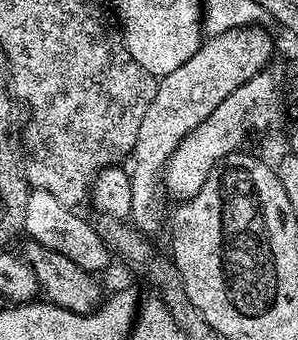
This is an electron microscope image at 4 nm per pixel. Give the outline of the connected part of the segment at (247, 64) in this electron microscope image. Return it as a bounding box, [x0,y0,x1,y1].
[128,26,273,234]

